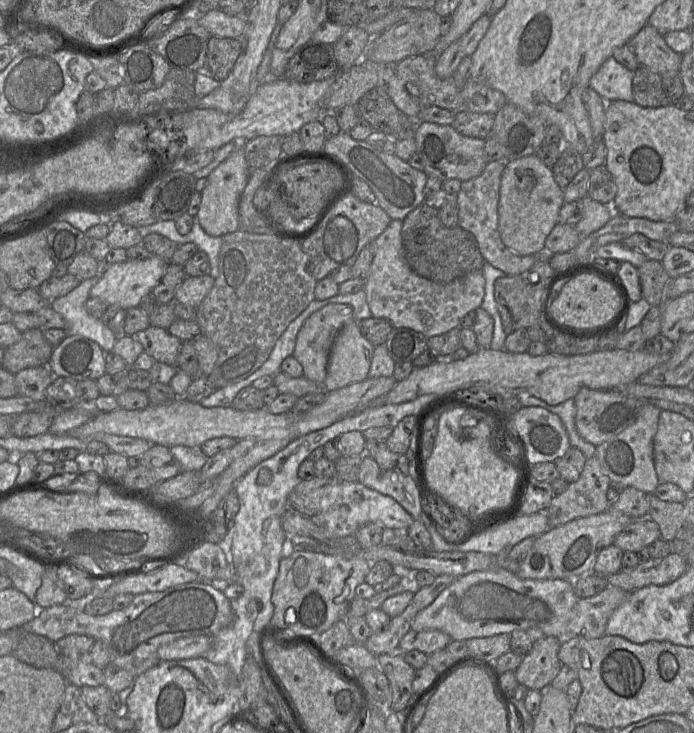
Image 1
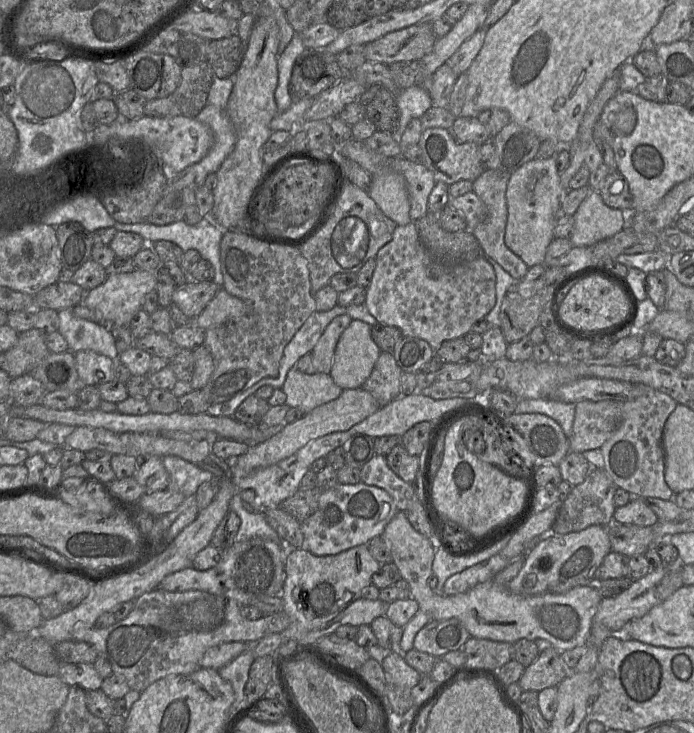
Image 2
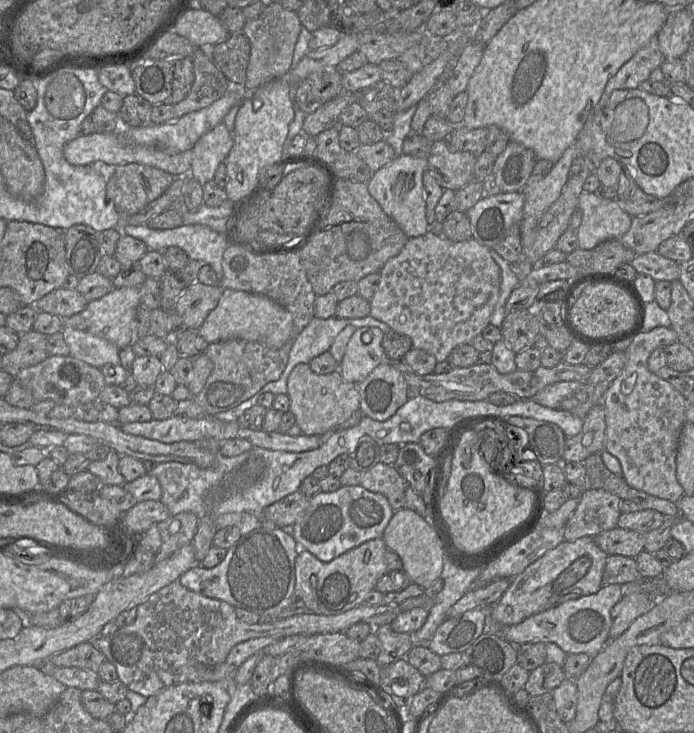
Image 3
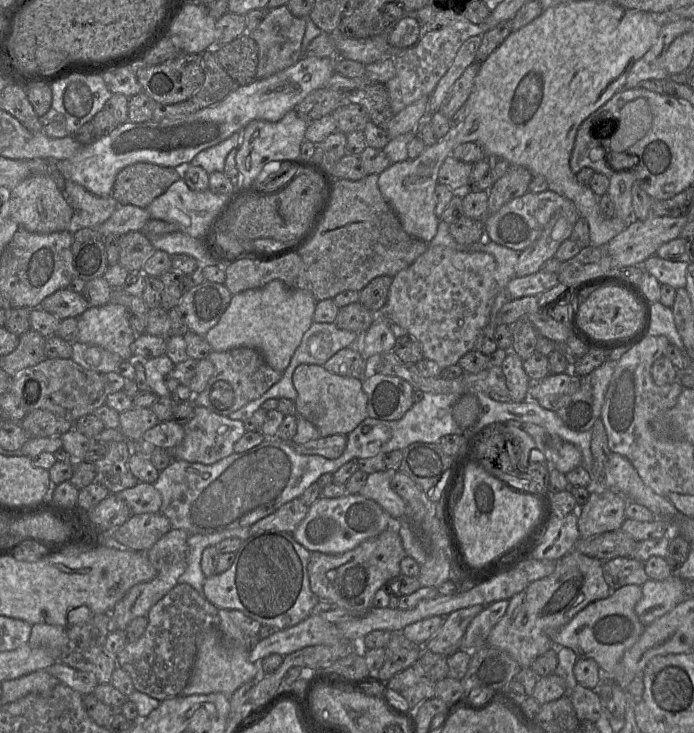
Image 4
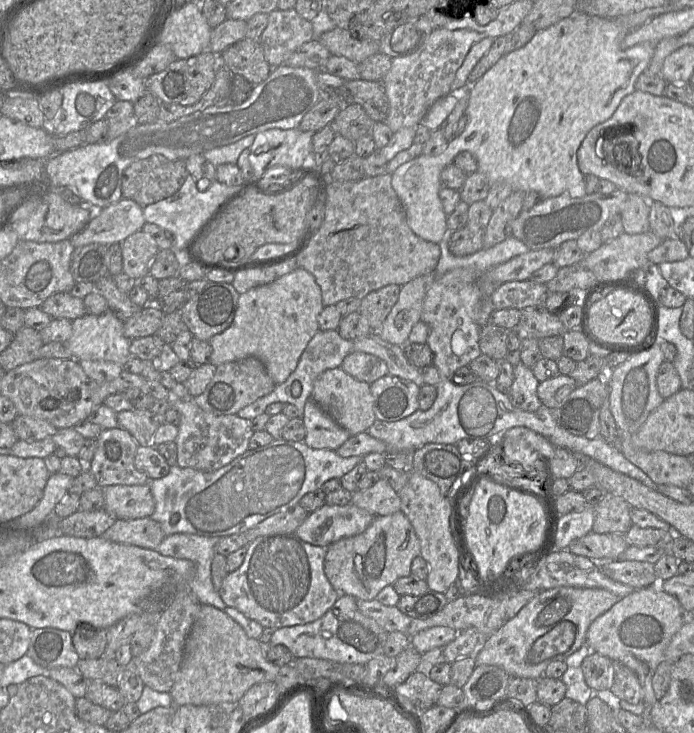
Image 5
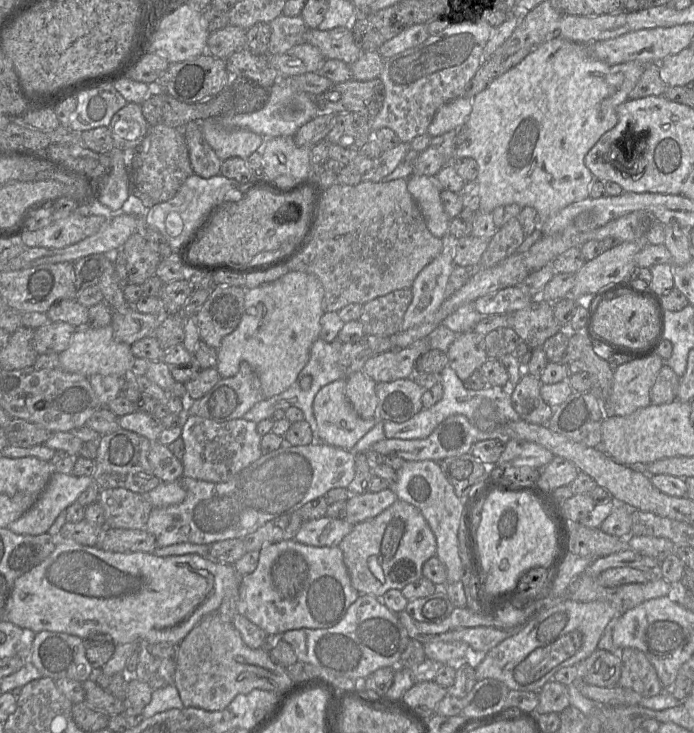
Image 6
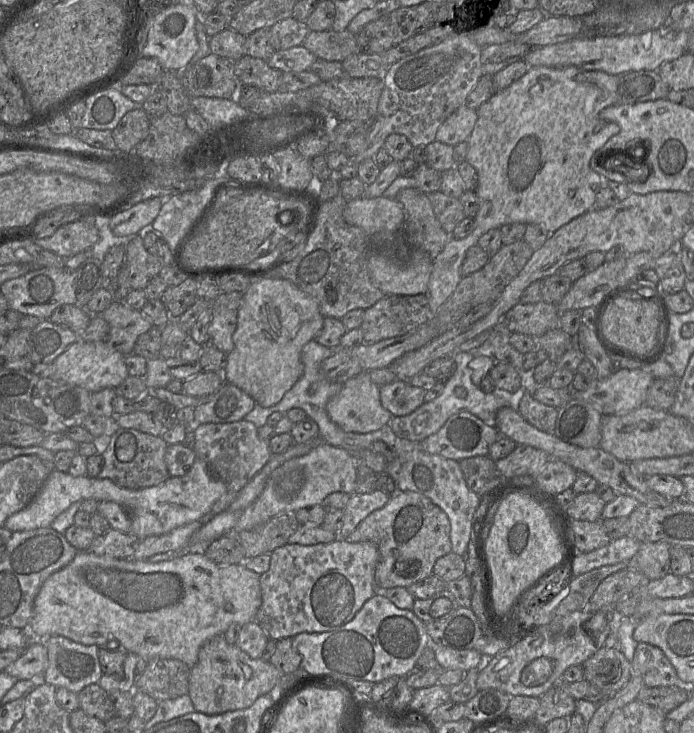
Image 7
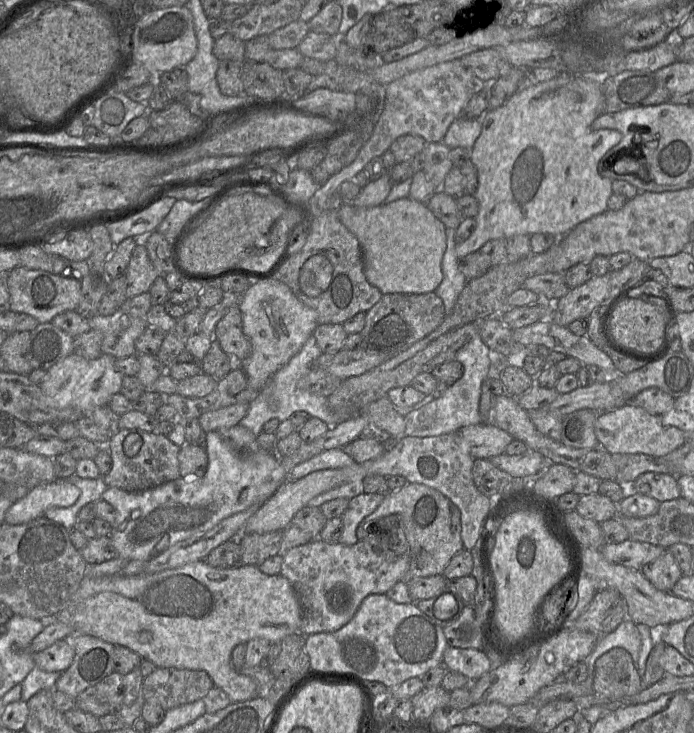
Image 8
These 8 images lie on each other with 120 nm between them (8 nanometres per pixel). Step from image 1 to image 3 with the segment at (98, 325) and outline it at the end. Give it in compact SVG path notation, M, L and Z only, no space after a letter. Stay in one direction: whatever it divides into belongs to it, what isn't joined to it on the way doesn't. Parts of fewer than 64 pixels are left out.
M63 327L62 333L72 357L97 368L120 363L119 349L110 341L72 327Z

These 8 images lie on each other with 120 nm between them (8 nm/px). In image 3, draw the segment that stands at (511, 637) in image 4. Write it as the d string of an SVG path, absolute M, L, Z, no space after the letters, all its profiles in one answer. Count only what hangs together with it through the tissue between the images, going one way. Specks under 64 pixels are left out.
M594 537L563 541L516 575L500 600L492 607L492 620L499 625L514 625L526 618L558 606L566 601L594 594L602 587L602 575L608 555L595 543Z

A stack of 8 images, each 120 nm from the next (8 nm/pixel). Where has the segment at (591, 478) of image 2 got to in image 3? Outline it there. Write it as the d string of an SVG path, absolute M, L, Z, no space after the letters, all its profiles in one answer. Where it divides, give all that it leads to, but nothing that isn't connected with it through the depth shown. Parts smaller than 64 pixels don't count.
M602 489L582 491L579 503L563 527L564 541L595 537L615 528L621 515L621 499Z

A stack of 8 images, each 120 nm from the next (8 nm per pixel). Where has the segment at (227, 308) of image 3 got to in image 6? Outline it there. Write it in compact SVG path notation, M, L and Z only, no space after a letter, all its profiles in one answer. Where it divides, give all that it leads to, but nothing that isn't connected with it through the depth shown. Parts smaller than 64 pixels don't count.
M289 271L274 282L246 289L241 321L217 350L220 377L236 375L240 364L247 362L259 377L264 398L286 391L306 366L311 346L320 338L323 314L324 289L313 274Z

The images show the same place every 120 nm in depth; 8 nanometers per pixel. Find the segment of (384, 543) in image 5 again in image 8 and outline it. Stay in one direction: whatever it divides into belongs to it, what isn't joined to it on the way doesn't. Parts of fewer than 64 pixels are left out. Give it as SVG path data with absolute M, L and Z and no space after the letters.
M407 482L398 490L390 490L376 510L358 525L356 530L358 540L363 540L368 536L371 526L378 519L389 515L396 515L400 518L409 545L409 569L401 580L405 583L419 577L443 574L451 558L464 549L459 508L441 492L431 487Z

